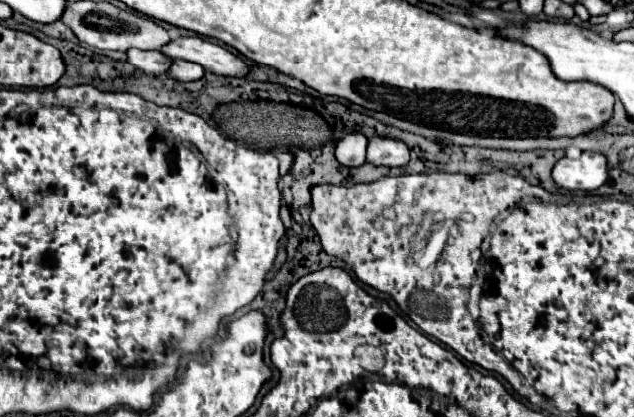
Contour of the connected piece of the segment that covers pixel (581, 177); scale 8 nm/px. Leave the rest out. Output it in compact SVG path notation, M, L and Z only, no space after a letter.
M581 152L579 158L561 158L551 170L553 182L565 190L595 190L607 182L607 160L599 152Z

